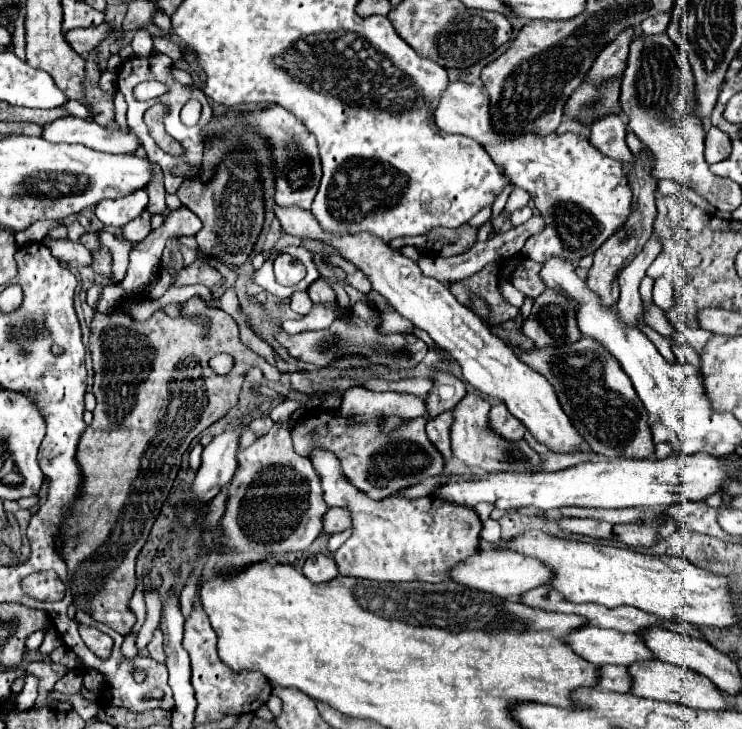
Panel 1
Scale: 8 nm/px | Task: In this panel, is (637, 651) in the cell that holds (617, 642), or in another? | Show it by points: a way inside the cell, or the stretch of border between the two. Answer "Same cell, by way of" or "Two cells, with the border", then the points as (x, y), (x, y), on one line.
Same cell, by way of (628, 646)

